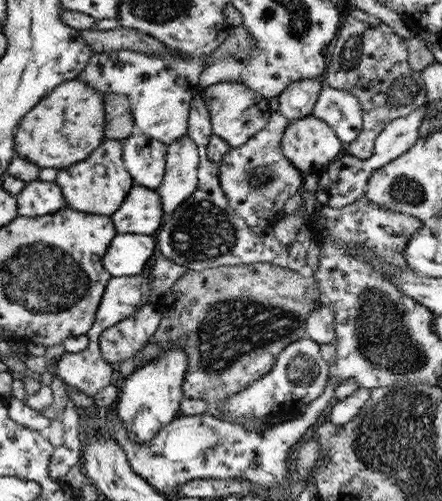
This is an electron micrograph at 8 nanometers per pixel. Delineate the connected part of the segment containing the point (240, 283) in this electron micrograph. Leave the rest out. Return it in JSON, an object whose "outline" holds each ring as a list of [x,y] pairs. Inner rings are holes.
{"outline":[[[269,262],[219,266],[201,271],[190,270],[187,271],[183,277],[179,277],[179,279],[173,283],[173,287],[169,289],[169,292],[160,295],[156,299],[155,305],[157,306],[159,313],[162,315],[162,318],[157,331],[154,333],[154,338],[157,340],[157,344],[159,344],[163,351],[168,351],[170,345],[172,347],[172,345],[175,344],[176,347],[183,349],[187,353],[189,368],[187,369],[186,380],[182,386],[186,399],[199,399],[204,401],[207,403],[205,413],[215,417],[216,419],[222,420],[223,422],[230,422],[231,424],[239,424],[245,430],[256,430],[257,432],[261,432],[270,429],[273,426],[269,420],[275,417],[275,414],[261,417],[259,419],[244,419],[243,417],[240,419],[226,419],[223,401],[235,396],[236,394],[239,394],[251,383],[262,379],[265,375],[267,375],[267,373],[270,373],[273,365],[276,363],[279,353],[281,353],[281,351],[283,351],[287,345],[301,338],[307,338],[308,328],[306,325],[308,319],[310,319],[311,310],[315,310],[315,308],[321,304],[322,298],[322,291],[318,287],[318,281],[315,279],[315,277],[313,277],[313,275],[310,277],[303,277],[299,275],[299,273],[290,270],[287,267]]]}

